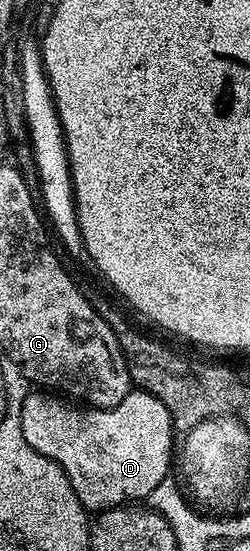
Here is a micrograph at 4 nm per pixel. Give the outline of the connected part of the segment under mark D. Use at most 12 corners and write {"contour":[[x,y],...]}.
{"contour":[[131,389],[103,410],[50,392],[16,415],[86,511],[149,499],[170,413]]}

